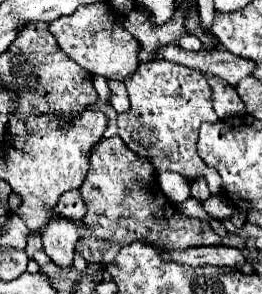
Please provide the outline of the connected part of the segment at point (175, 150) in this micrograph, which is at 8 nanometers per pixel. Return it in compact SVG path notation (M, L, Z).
M151 60L149 64L139 64L139 68L125 80L125 86L131 98L131 110L119 114L117 118L119 136L123 142L133 152L153 160L157 172L177 172L187 180L197 180L203 176L211 194L221 194L221 176L217 176L217 170L209 168L199 158L195 146L201 122L219 120L211 106L211 88L205 76L183 64Z

